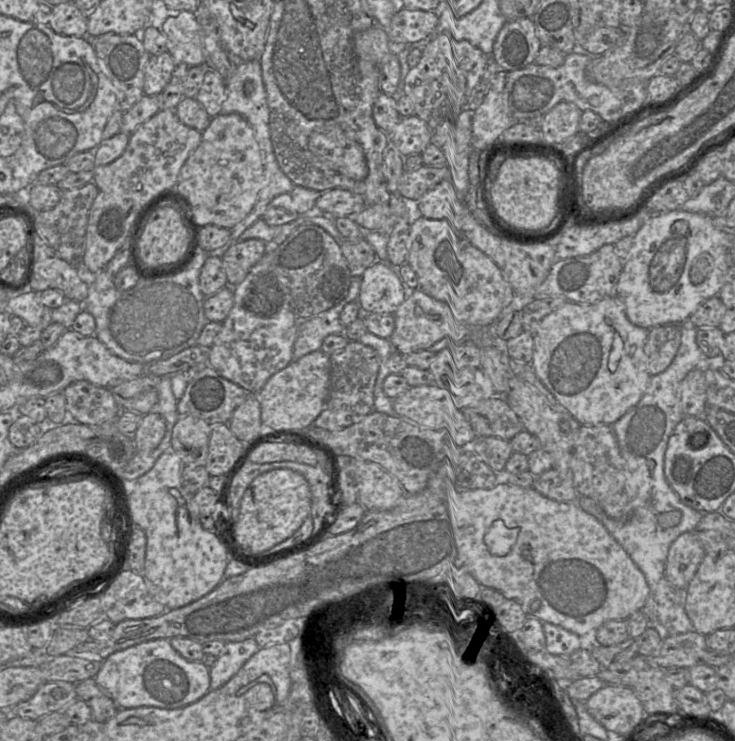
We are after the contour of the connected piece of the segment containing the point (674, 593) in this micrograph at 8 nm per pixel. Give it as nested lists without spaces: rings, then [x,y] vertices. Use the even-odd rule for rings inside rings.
[[[684,323],[680,330],[681,343],[669,367],[651,376],[640,401],[614,424],[608,425],[615,434],[622,459],[623,477],[619,482],[619,492],[624,504],[623,516],[609,516],[591,498],[578,497],[576,501],[585,512],[603,524],[645,576],[657,605],[657,623],[650,626],[655,627],[662,639],[693,631],[685,611],[685,591],[666,579],[665,565],[671,544],[681,534],[694,532],[704,516],[704,513],[681,502],[664,475],[668,440],[685,417],[681,407],[681,383],[690,371],[702,368],[706,359],[696,342],[697,328]]]

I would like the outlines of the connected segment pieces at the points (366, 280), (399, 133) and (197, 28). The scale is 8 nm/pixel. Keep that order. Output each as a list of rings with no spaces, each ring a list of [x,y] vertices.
[[[383,261],[367,268],[360,280],[356,301],[364,313],[393,315],[408,296],[409,288]]]
[[[417,116],[402,117],[390,135],[396,149],[403,155],[420,155],[432,143],[433,130]]]
[[[194,12],[171,13],[163,21],[161,31],[166,38],[166,50],[176,65],[204,65],[202,29]]]

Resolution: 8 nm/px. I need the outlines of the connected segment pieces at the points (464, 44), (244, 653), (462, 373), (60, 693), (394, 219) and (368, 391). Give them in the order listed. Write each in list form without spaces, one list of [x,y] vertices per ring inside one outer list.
[[[451,39],[451,45],[455,60],[466,75],[467,85],[472,89],[484,76],[489,56],[467,40]]]
[[[253,637],[240,642],[227,642],[210,668],[210,690],[225,685],[259,649],[260,646]]]
[[[449,349],[435,354],[428,371],[435,378],[434,387],[448,390],[460,411],[495,396],[490,379],[480,369],[458,368]]]
[[[65,681],[43,683],[28,700],[9,710],[12,715],[37,721],[44,715],[63,711],[78,698],[75,684]]]
[[[394,194],[389,203],[368,206],[350,218],[364,231],[378,231],[385,235],[409,230],[410,225],[423,217],[417,200]]]
[[[350,341],[345,347],[335,350],[329,355],[329,359],[331,362],[329,393],[324,408],[313,426],[338,431],[360,422],[375,411],[374,388],[382,359],[375,349],[358,341]]]

